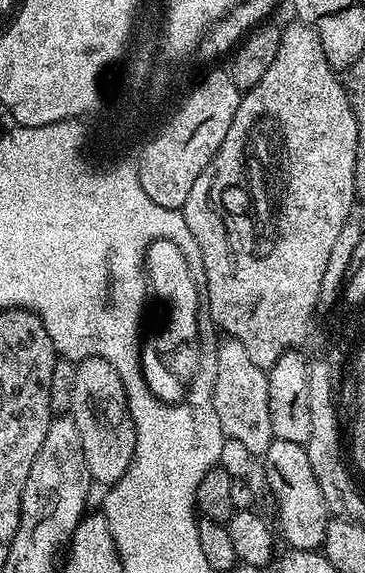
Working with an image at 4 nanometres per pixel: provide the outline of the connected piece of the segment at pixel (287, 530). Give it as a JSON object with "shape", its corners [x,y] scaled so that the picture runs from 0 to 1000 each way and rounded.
{"shape":[[[753,766],[734,777],[723,796],[729,836],[740,841],[740,857],[762,876],[762,906],[773,911],[773,934],[784,939],[781,953],[811,960],[868,962],[893,935],[899,894],[874,841],[855,825],[844,806],[844,791],[830,775],[811,770]]]}

